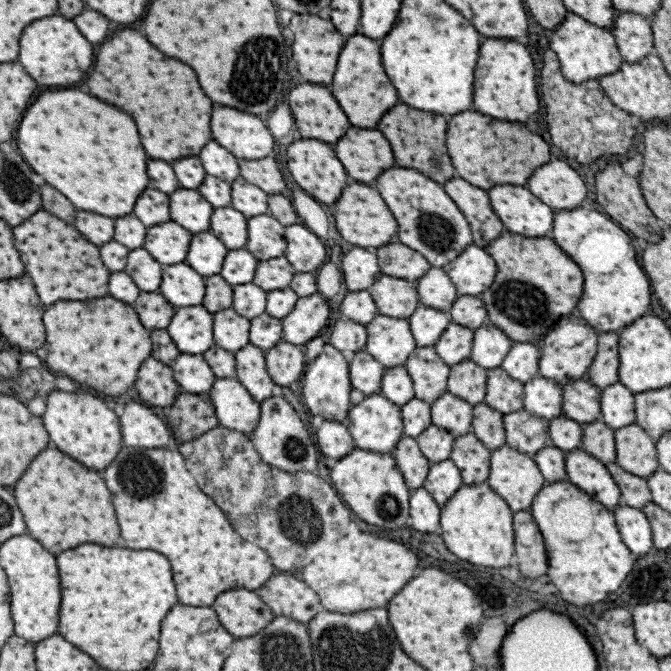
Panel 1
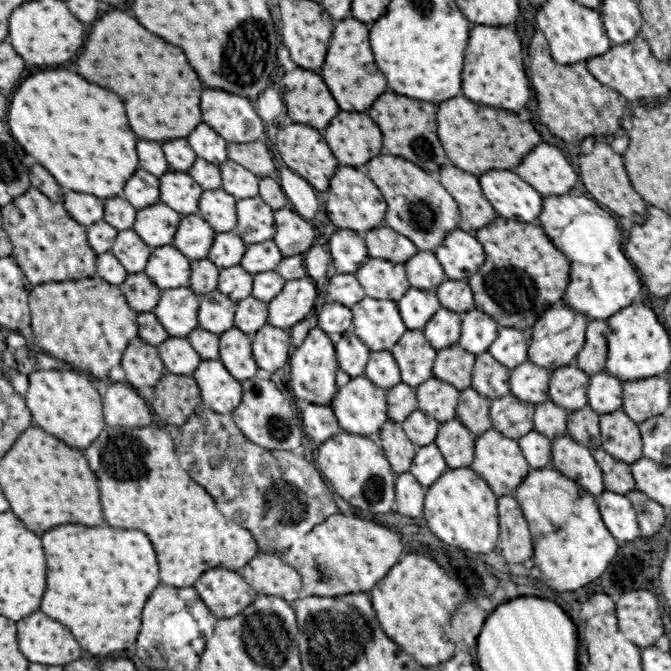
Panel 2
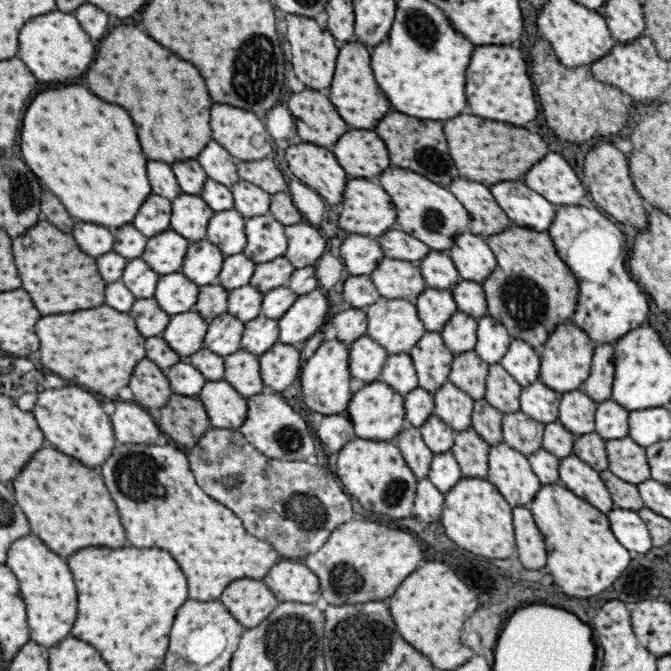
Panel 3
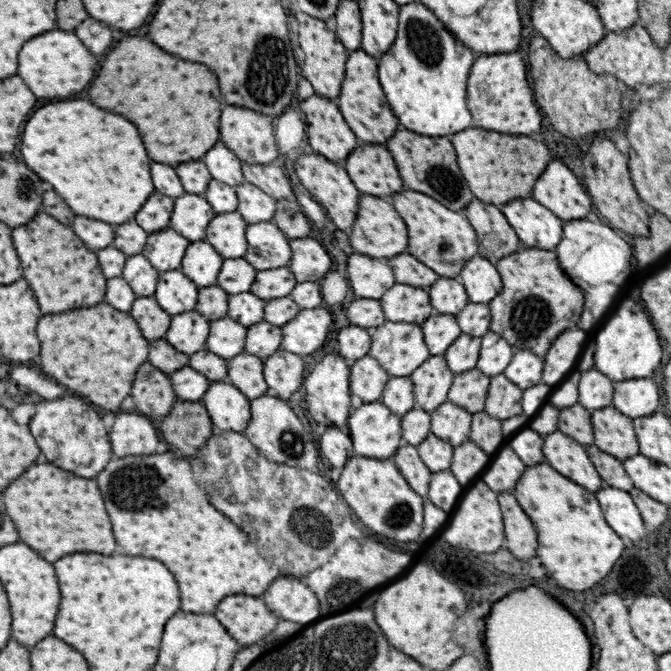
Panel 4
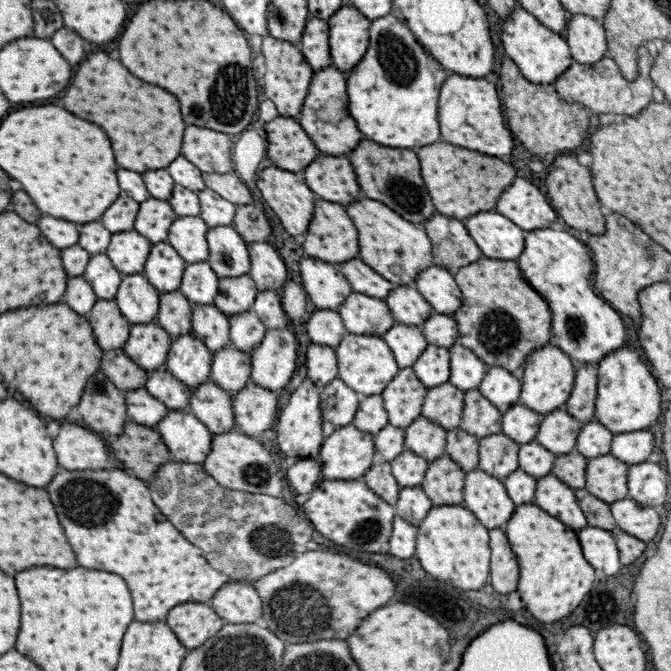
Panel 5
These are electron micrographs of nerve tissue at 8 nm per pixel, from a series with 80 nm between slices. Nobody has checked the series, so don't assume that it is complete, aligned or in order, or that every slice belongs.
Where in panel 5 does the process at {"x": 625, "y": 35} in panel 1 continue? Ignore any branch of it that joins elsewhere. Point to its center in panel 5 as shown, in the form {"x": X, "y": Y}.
{"x": 584, "y": 37}

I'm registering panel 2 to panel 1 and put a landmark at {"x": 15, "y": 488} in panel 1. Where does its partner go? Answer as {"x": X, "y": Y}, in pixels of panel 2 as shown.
{"x": 0, "y": 467}

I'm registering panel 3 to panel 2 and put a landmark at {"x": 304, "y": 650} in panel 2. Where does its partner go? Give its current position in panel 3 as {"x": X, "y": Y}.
{"x": 326, "y": 657}

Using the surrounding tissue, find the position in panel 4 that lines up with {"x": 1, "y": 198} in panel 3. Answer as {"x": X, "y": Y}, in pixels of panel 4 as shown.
{"x": 2, "y": 193}

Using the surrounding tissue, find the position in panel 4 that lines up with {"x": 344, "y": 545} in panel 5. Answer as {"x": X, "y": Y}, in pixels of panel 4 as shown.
{"x": 381, "y": 531}

